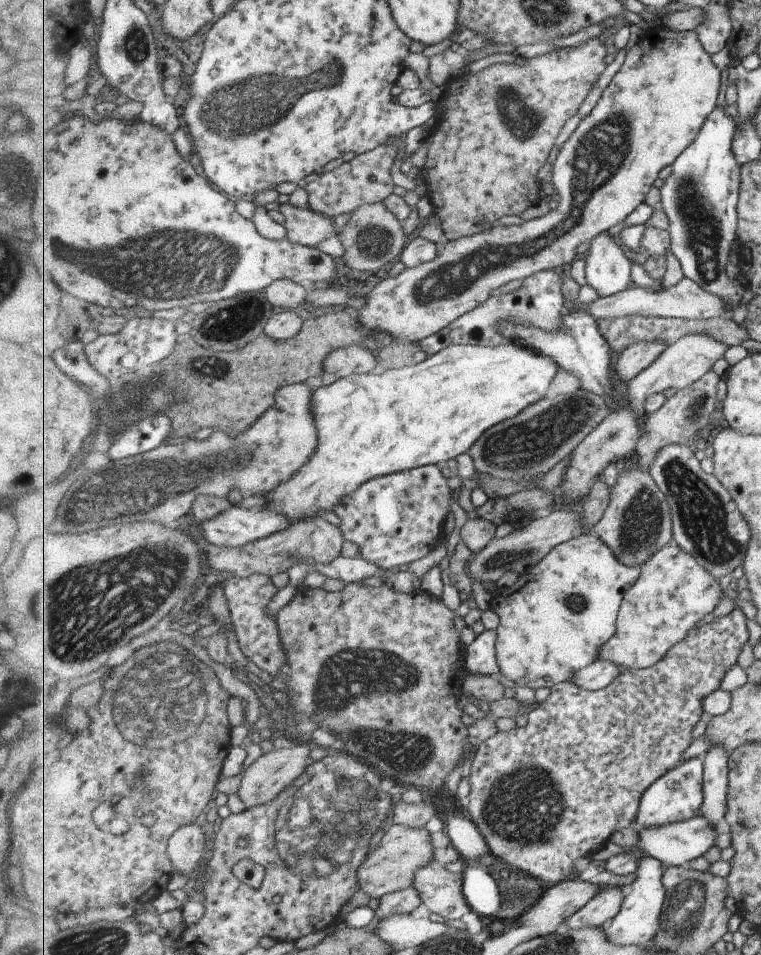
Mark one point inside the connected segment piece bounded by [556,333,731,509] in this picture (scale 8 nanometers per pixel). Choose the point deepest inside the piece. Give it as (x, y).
(617, 439)

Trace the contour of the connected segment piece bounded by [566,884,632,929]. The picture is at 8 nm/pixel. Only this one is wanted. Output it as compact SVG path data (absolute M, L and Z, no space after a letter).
M600 884L599 893L566 923L572 929L602 929L623 911L629 886Z

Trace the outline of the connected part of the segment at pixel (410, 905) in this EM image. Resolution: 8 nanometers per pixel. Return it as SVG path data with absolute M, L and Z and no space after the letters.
M414 886L389 893L379 899L376 920L388 919L394 915L414 912L414 910L418 910L422 906L422 902L420 891Z

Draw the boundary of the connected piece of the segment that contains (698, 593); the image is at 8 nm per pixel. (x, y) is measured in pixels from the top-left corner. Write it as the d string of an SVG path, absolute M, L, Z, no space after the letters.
M676 542L661 549L642 568L640 580L625 594L617 634L601 652L600 660L616 663L624 670L650 669L664 660L727 595L720 579Z

